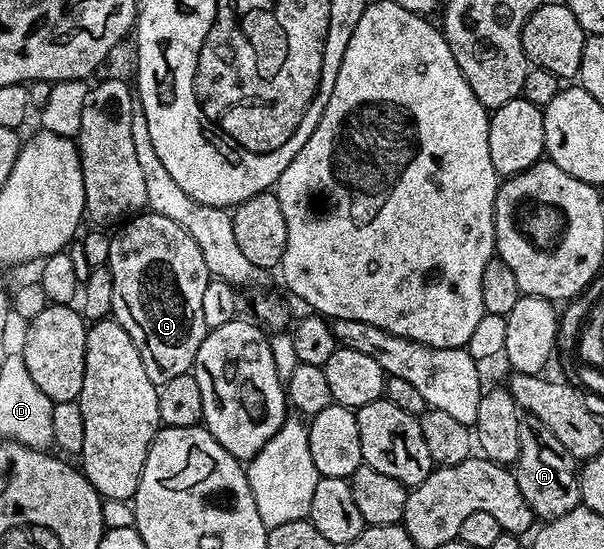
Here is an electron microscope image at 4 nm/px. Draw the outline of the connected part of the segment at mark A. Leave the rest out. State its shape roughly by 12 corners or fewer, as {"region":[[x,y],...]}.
{"region":[[521,418],[514,474],[540,521],[581,506],[578,461]]}

